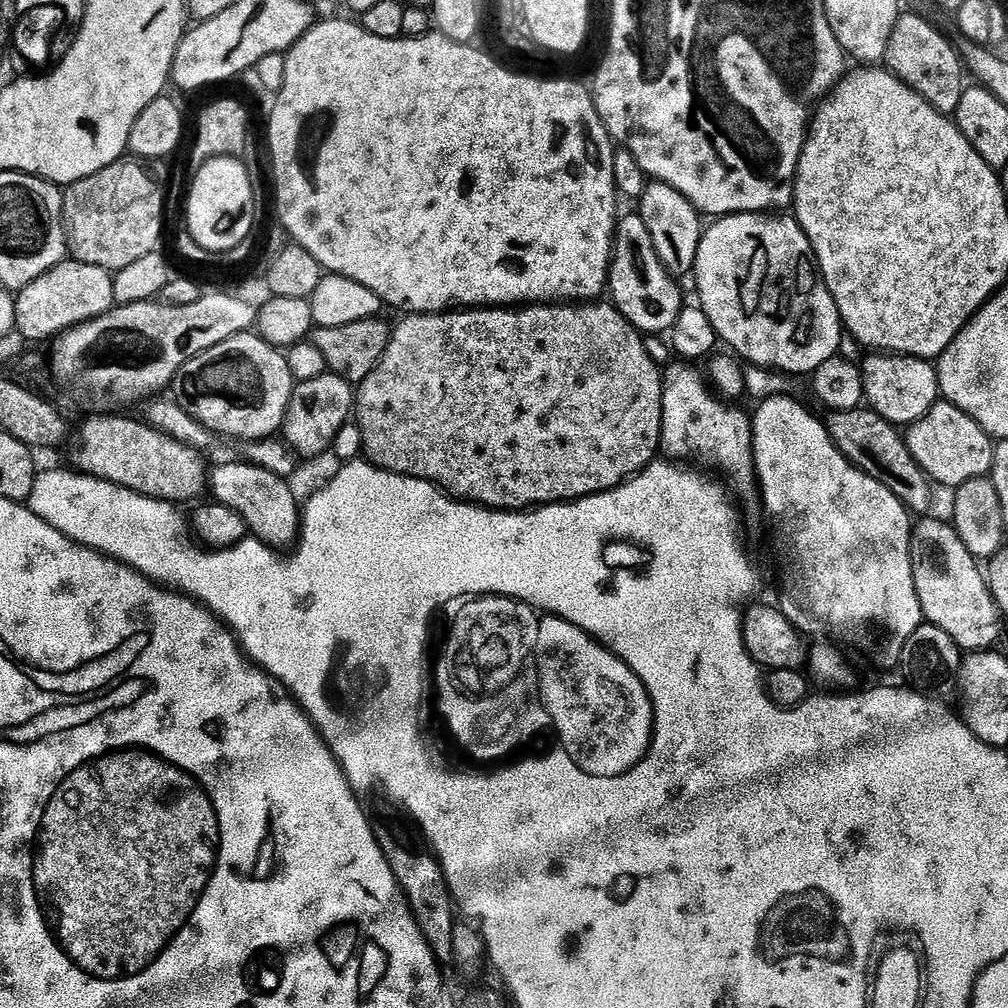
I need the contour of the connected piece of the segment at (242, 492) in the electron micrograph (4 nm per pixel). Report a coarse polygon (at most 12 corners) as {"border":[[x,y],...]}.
{"border":[[259,463],[208,474],[217,503],[273,548],[300,532],[288,481]]}

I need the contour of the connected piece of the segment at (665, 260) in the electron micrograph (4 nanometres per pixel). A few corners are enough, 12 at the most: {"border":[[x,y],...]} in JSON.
{"border":[[674,186],[638,201],[650,242],[674,278],[698,264],[702,216]]}

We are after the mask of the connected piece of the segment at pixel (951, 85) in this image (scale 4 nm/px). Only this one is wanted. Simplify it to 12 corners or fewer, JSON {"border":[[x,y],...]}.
{"border":[[926,17],[896,19],[883,63],[955,117],[964,62]]}

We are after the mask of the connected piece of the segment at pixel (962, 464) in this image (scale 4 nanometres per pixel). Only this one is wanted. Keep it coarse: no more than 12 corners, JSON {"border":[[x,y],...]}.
{"border":[[936,403],[907,425],[914,462],[955,490],[992,471],[993,437]]}

